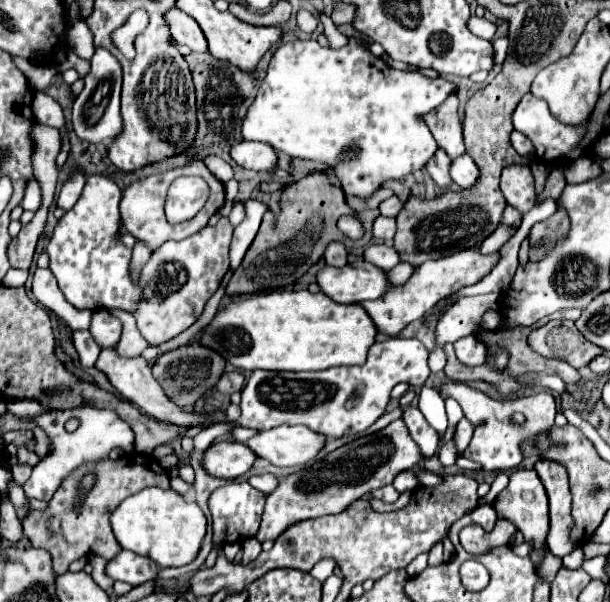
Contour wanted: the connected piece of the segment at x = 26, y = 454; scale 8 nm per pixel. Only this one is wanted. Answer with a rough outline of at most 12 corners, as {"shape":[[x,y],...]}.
{"shape":[[24,445],[18,447],[20,465],[38,465],[40,457],[28,451]]}

